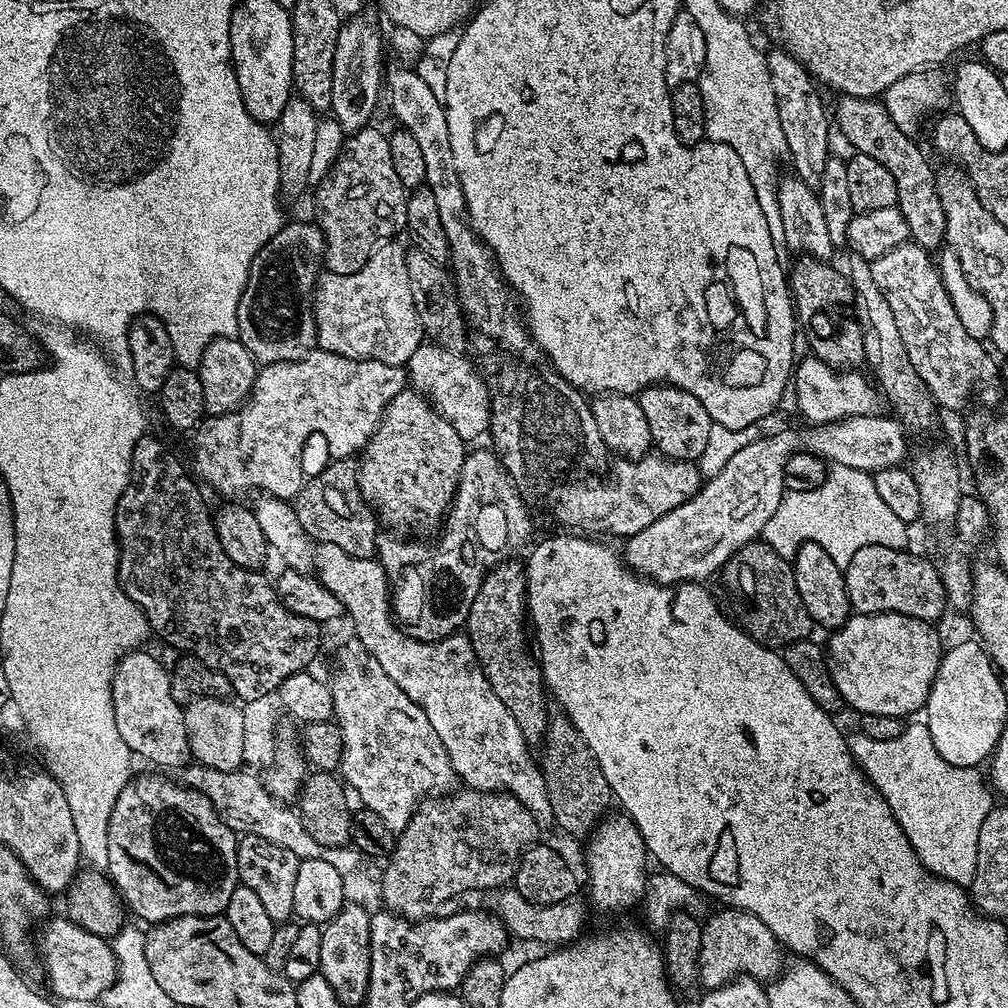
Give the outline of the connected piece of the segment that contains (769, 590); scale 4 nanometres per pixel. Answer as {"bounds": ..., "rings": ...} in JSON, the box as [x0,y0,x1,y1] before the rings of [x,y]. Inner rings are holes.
{"bounds":[722,538,814,650],"rings":[[[757,538],[751,544],[744,544],[724,563],[722,576],[732,583],[732,588],[744,599],[744,620],[742,627],[759,644],[765,644],[767,648],[783,650],[799,640],[807,640],[813,635],[814,625],[806,606],[802,602],[802,594],[798,594],[798,582],[796,581],[796,569],[792,560],[782,558],[778,550],[774,550],[763,539]]]}

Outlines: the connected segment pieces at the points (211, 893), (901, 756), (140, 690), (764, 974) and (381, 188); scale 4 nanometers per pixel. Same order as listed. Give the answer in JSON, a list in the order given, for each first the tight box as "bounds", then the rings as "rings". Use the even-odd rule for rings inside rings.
[{"bounds":[106,774,240,926],"rings":[[[156,774],[160,776],[140,776],[129,780],[128,784],[122,790],[122,794],[118,794],[118,798],[114,802],[114,810],[110,814],[110,826],[108,833],[110,834],[110,858],[106,869],[107,875],[113,884],[116,885],[116,891],[119,892],[121,901],[126,905],[127,911],[137,916],[137,921],[143,922],[145,925],[151,926],[161,924],[164,920],[173,920],[179,916],[218,916],[224,913],[226,906],[230,902],[230,894],[234,894],[234,890],[240,884],[240,875],[238,874],[238,858],[236,857],[236,845],[238,843],[237,833],[232,831],[230,826],[226,826],[226,822],[222,822],[222,818],[218,814],[218,810],[214,810],[214,806],[210,802],[210,798],[206,798],[200,792],[196,792],[193,788],[184,787],[183,783],[167,780],[167,775]],[[163,820],[169,820],[173,824],[173,828],[169,830],[168,836],[172,840],[160,840],[160,831],[163,830]],[[183,824],[192,828],[192,832],[200,840],[184,840],[180,839],[184,836]]]},{"bounds":[848,722,994,886],"rings":[[[924,722],[909,723],[901,736],[889,740],[875,740],[862,731],[855,735],[848,736],[848,745],[856,764],[890,806],[924,867],[944,880],[961,886],[971,885],[974,870],[978,870],[978,830],[982,830],[982,822],[994,806],[994,792],[985,773],[983,776],[979,767],[950,766],[950,762],[934,750],[934,738],[930,738],[930,730]]]},{"bounds":[112,651,192,770],"rings":[[[144,651],[127,652],[118,662],[112,679],[114,722],[118,722],[118,734],[122,734],[122,742],[130,746],[133,757],[140,759],[141,756],[157,764],[160,770],[182,770],[192,760],[184,708],[172,697],[169,669],[163,668],[150,653]]]},{"bounds":[699,906,782,990],"rings":[[[724,906],[719,910],[721,912],[714,913],[700,933],[699,983],[705,984],[703,987],[711,990],[735,981],[741,974],[761,982],[771,982],[780,976],[782,945],[774,938],[766,922],[754,918],[754,914],[743,912],[740,908]]]},{"bounds":[328,126,409,276],"rings":[[[376,126],[353,132],[343,141],[341,152],[328,175],[344,176],[345,276],[362,270],[381,244],[391,241],[395,232],[405,231],[409,193],[394,171],[388,136],[380,133]]]}]

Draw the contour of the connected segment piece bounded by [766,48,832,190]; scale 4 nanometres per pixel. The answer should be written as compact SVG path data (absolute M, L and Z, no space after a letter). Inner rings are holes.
M774 48L768 52L768 73L774 86L779 122L786 136L787 155L794 164L793 171L806 185L819 189L824 182L826 162L832 154L830 149L830 114L826 112L824 102L818 92L817 83L808 71L788 52Z

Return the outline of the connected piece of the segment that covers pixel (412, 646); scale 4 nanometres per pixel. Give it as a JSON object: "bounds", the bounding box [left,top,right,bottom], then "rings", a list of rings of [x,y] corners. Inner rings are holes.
{"bounds":[314,543,552,817],"rings":[[[317,543],[314,548],[314,572],[320,583],[325,584],[342,602],[347,619],[352,619],[356,627],[355,639],[366,646],[370,654],[374,654],[382,670],[386,670],[391,680],[398,682],[398,686],[421,708],[426,718],[430,718],[430,726],[434,726],[436,739],[450,758],[457,777],[472,786],[495,786],[507,795],[515,796],[531,810],[533,816],[547,817],[552,807],[548,801],[541,765],[532,761],[533,749],[522,738],[522,730],[518,730],[514,714],[506,710],[502,698],[498,698],[498,694],[491,689],[467,635],[453,634],[436,643],[418,641],[408,636],[393,617],[390,583],[385,565],[379,559],[358,558],[354,554],[346,554],[346,550],[339,546]]]}

